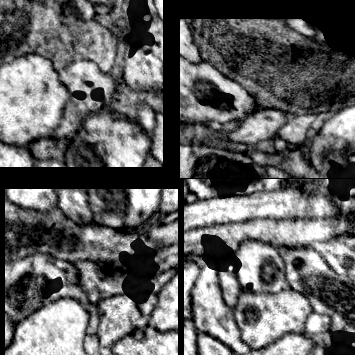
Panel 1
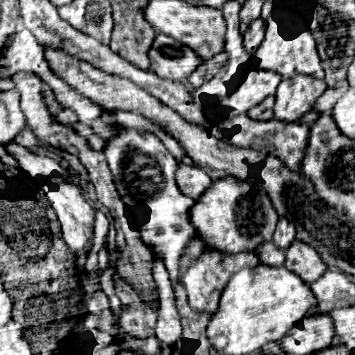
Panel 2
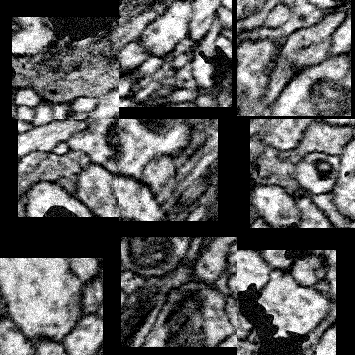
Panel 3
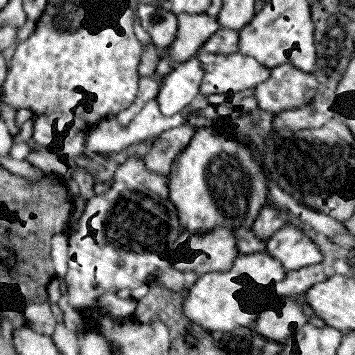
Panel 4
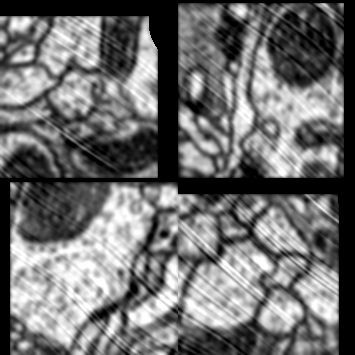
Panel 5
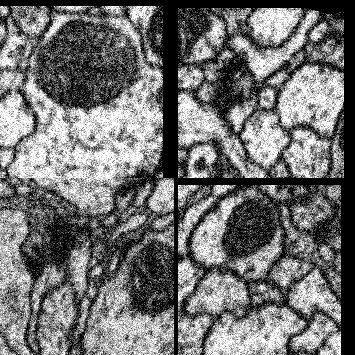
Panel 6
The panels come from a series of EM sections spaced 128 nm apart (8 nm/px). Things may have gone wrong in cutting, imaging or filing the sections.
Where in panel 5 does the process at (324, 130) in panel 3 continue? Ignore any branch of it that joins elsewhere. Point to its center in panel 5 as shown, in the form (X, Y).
(156, 264)

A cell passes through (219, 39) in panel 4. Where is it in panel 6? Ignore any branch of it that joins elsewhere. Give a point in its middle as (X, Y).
(268, 99)

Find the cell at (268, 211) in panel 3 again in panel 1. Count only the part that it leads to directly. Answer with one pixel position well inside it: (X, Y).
(211, 316)

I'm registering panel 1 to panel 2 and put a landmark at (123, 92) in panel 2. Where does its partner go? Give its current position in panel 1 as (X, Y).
(269, 211)

